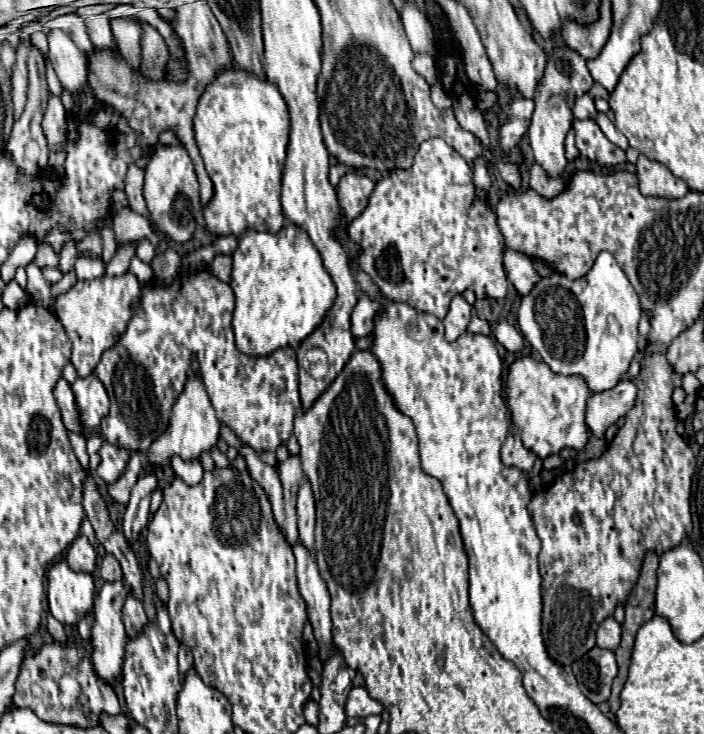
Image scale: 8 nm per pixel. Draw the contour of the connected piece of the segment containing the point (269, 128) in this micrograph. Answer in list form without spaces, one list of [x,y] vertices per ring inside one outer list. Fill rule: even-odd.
[[[236,67],[220,71],[216,79],[208,83],[204,95],[200,97],[198,111],[194,117],[194,137],[204,167],[214,183],[214,195],[210,203],[204,207],[206,227],[212,233],[218,235],[232,233],[240,237],[246,229],[276,233],[284,225],[284,215],[280,205],[280,181],[288,145],[288,127],[290,127],[288,107],[274,83],[268,83],[266,79],[260,79]]]

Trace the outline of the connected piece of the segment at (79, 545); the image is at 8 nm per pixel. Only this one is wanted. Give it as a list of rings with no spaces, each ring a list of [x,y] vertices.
[[[78,535],[74,539],[74,547],[70,547],[66,561],[72,567],[72,571],[92,573],[96,569],[96,549],[86,539],[86,535]]]

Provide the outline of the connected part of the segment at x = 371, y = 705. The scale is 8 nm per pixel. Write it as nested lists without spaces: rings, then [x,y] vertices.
[[[354,687],[348,695],[346,701],[346,715],[348,717],[370,717],[370,715],[380,715],[382,713],[382,705],[378,701],[374,701],[366,689],[362,687]]]

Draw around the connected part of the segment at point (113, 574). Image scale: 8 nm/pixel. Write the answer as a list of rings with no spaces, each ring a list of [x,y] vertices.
[[[106,555],[100,565],[100,575],[104,581],[122,581],[122,567],[114,555]]]

